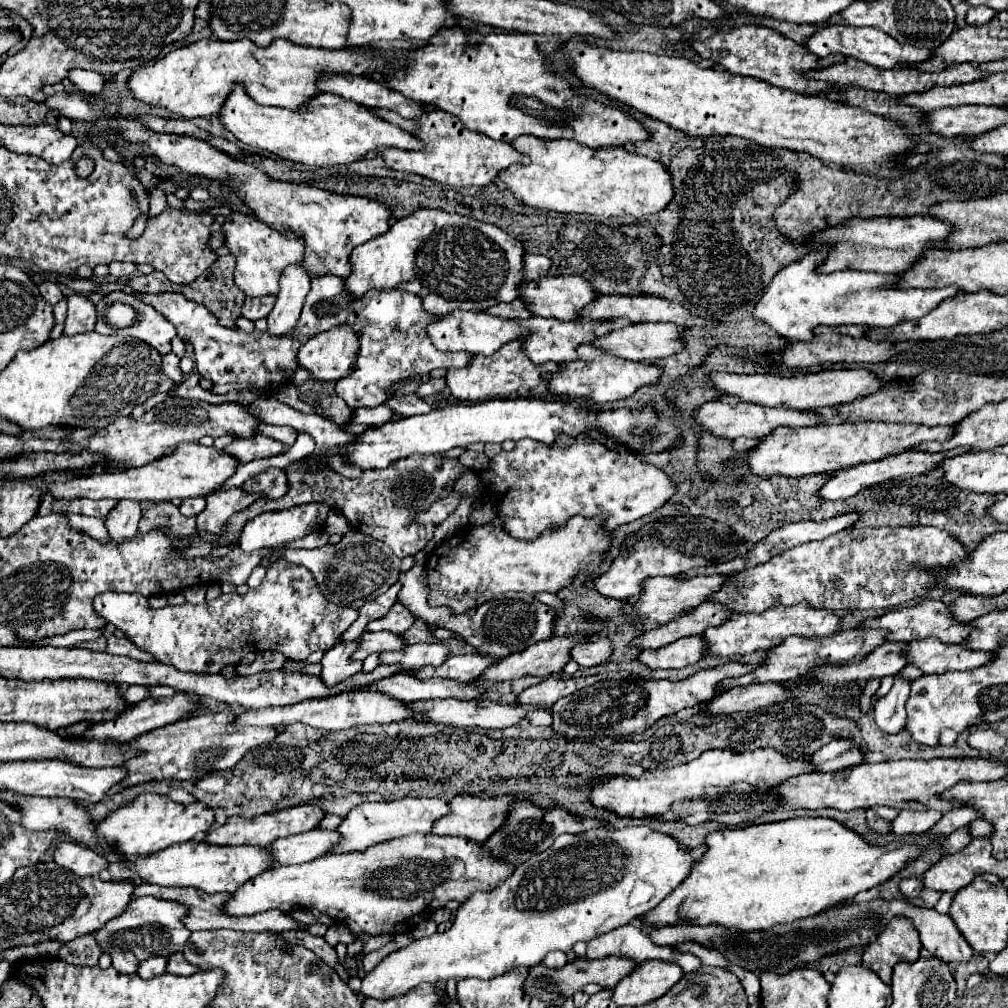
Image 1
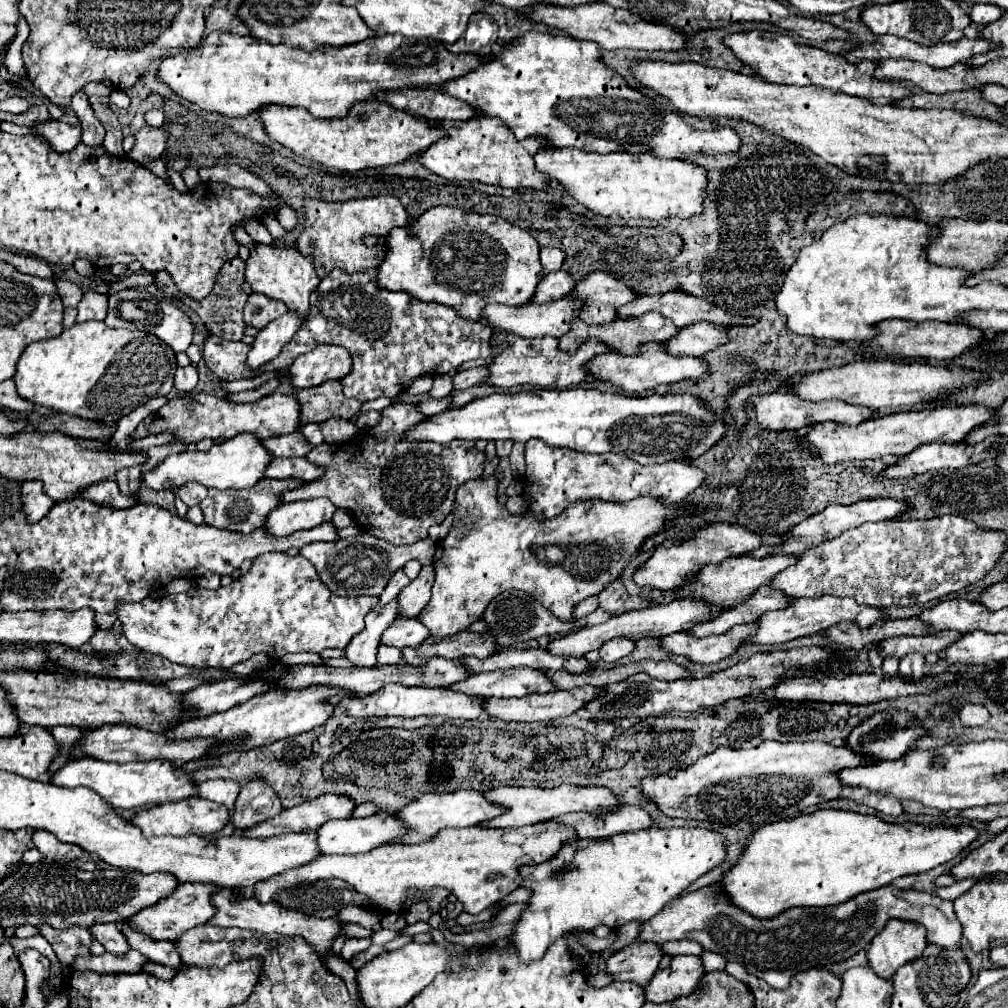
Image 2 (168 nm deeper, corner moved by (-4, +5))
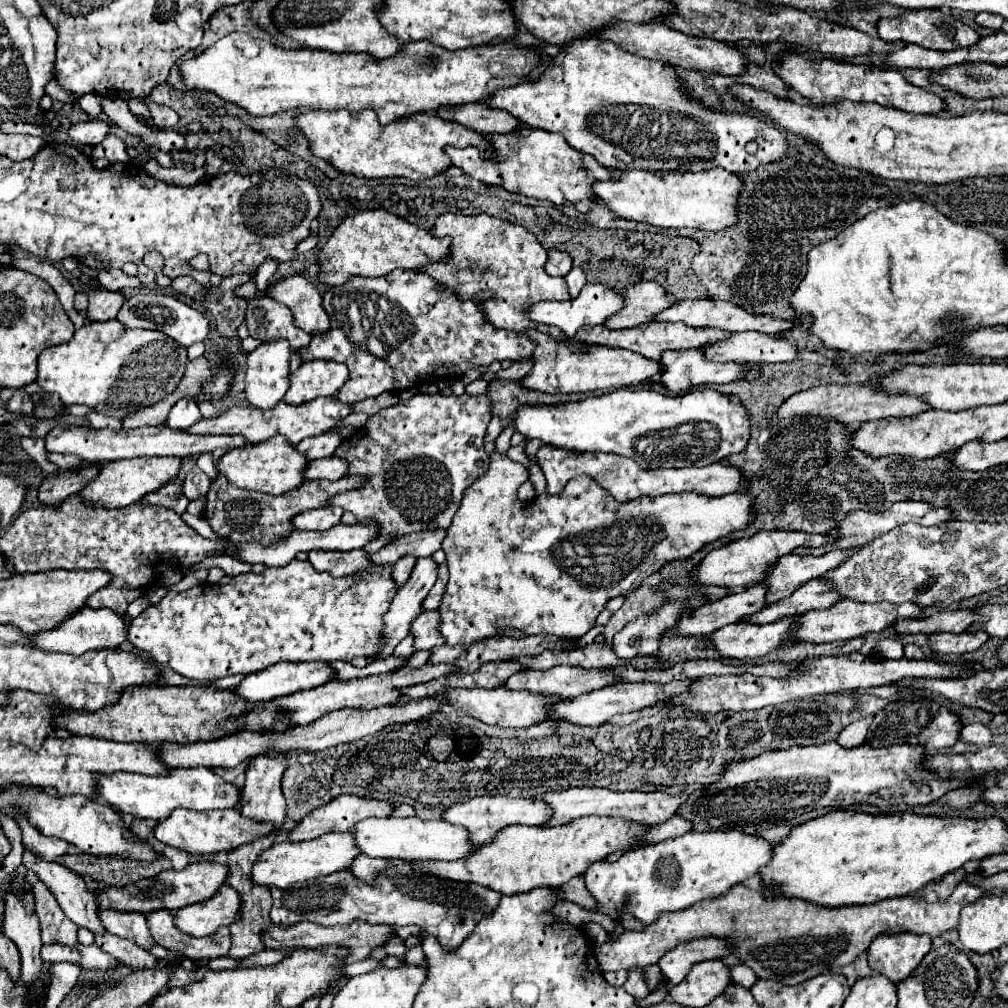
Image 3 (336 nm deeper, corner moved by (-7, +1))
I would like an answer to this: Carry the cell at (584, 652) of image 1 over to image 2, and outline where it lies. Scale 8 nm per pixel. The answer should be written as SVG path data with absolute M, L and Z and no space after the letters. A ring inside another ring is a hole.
M626 637L612 639L600 647L600 659L606 663L616 663L622 657L628 657L636 649L636 643Z

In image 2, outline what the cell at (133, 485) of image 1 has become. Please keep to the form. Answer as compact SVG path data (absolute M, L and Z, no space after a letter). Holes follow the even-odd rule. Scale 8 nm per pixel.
M240 433L228 441L222 441L220 445L212 445L208 451L186 451L178 455L166 457L156 469L152 469L144 483L150 489L172 489L174 493L178 487L182 487L188 481L198 481L206 487L214 489L248 489L256 485L256 481L264 479L264 469L270 465L274 457L266 451L262 441L252 433Z

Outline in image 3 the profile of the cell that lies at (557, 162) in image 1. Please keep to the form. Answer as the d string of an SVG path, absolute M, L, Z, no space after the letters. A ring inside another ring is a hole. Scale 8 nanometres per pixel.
M611 169L609 181L597 181L593 191L611 209L613 215L629 221L643 221L663 229L703 229L719 231L735 223L737 195L741 179L725 169L709 171L641 171Z

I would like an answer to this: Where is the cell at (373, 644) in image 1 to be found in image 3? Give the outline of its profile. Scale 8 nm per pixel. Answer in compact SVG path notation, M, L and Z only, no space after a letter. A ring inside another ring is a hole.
M423 611L411 623L411 635L413 635L413 647L417 651L443 645L445 641L443 641L443 635L439 633L439 613L437 611Z

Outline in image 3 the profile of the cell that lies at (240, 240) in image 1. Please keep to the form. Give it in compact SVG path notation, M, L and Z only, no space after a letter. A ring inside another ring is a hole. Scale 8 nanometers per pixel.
M303 273L277 279L269 285L267 297L285 303L295 317L295 325L303 331L321 333L329 329L329 317L321 307L321 295Z

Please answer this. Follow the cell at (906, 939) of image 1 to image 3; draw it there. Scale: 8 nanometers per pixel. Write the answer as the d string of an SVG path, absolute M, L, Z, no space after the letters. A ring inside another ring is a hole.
M917 933L879 935L867 949L869 967L893 983L899 983L911 975L921 959L931 951L931 939Z

